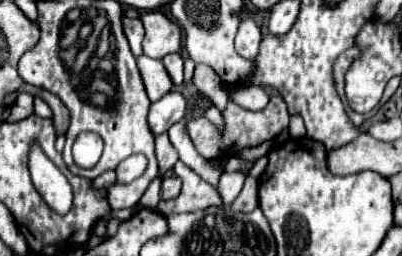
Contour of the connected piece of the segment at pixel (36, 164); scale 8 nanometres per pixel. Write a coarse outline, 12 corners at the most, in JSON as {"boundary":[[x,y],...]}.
{"boundary":[[30,144],[28,170],[36,190],[58,214],[68,213],[72,187]]}

